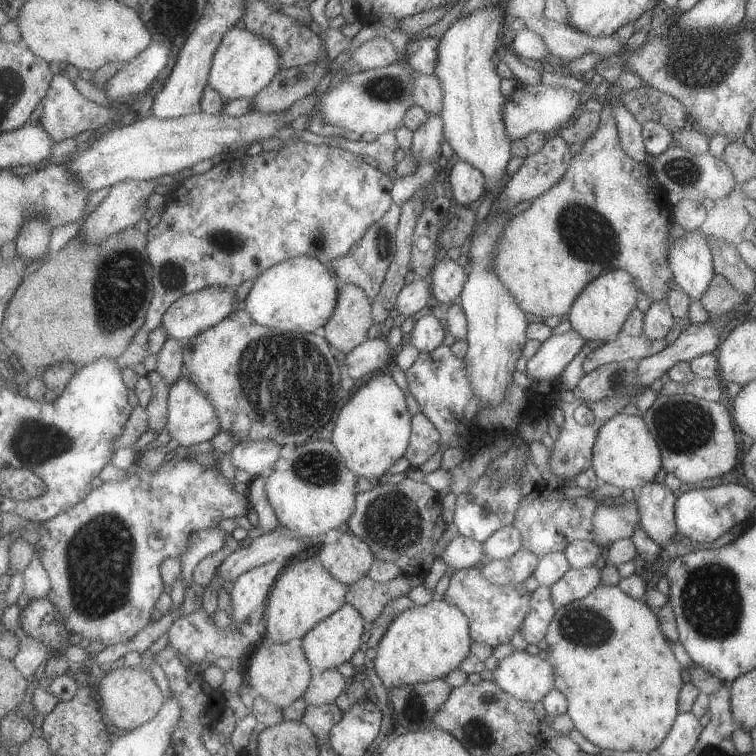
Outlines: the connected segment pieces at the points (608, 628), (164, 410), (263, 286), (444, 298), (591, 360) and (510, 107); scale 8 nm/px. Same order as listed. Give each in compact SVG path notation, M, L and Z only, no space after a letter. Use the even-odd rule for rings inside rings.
M601 584L589 596L558 610L551 625L549 661L557 670L557 689L566 694L567 714L575 730L600 749L649 753L666 738L680 713L678 698L684 668L665 638L659 618L643 599L634 599L617 585Z
M157 372L150 374L154 382L154 399L147 407L150 419L149 428L155 433L162 433L169 424L169 399L171 396L171 386Z
M297 257L262 274L254 283L244 308L261 326L298 334L314 333L318 328L324 329L337 312L341 298L340 280L332 266L317 257Z
M440 259L432 274L433 294L444 307L460 304L470 279L469 267L460 266L454 260Z
M621 333L617 339L592 350L583 363L584 373L589 374L599 367L618 362L638 361L660 353L667 348L667 340L649 340L644 334L632 337Z
M540 83L517 88L508 98L505 107L505 122L509 136L514 141L526 139L531 133L541 131L548 135L559 133L580 112L580 96L566 88L553 88Z

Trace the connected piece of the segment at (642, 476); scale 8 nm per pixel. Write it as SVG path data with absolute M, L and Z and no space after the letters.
M620 412L600 428L594 446L592 468L602 483L634 492L655 480L662 468L662 460L659 445L650 435L642 415L629 416Z

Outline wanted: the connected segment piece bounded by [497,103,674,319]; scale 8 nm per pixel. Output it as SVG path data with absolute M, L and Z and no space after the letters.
M605 103L602 107L602 110L600 112L601 119L599 126L597 127L597 131L595 131L590 137L588 141L584 142L584 146L582 146L582 151L578 152L578 154L573 154L572 161L570 162L570 165L568 166L568 169L566 170L566 175L564 176L564 179L561 182L558 182L549 192L546 192L543 196L540 196L538 199L535 199L532 202L532 205L530 208L528 208L527 211L520 213L520 214L514 214L514 216L509 220L509 224L506 226L505 229L505 235L502 236L501 239L501 247L497 249L497 272L500 273L500 278L502 281L505 282L505 286L510 290L510 293L513 293L513 296L516 297L516 300L518 304L522 306L522 309L525 310L526 313L534 314L536 316L542 316L545 319L548 317L553 316L559 316L562 317L563 315L568 315L571 308L573 307L574 302L576 302L577 297L581 294L582 290L592 282L592 280L596 279L599 275L602 275L602 272L610 271L613 269L621 269L626 270L630 275L631 278L634 280L635 286L640 288L648 298L650 298L650 301L662 301L663 299L666 300L668 297L669 292L669 285L671 283L674 283L673 280L673 273L671 272L671 269L669 268L669 248L671 247L672 242L669 244L668 247L668 225L672 221L672 210L673 207L672 204L667 200L665 197L665 192L662 190L661 185L658 183L658 180L656 179L656 176L651 171L651 166L647 165L646 163L638 163L636 160L633 160L628 153L625 152L624 149L622 149L621 146L621 140L617 132L617 122L616 118L613 116L613 109L612 105L609 105Z

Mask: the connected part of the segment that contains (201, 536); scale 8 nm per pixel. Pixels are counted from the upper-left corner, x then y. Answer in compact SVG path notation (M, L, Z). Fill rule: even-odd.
M215 527L194 532L190 536L188 551L180 558L186 587L195 582L195 573L202 560L226 547L227 534Z

